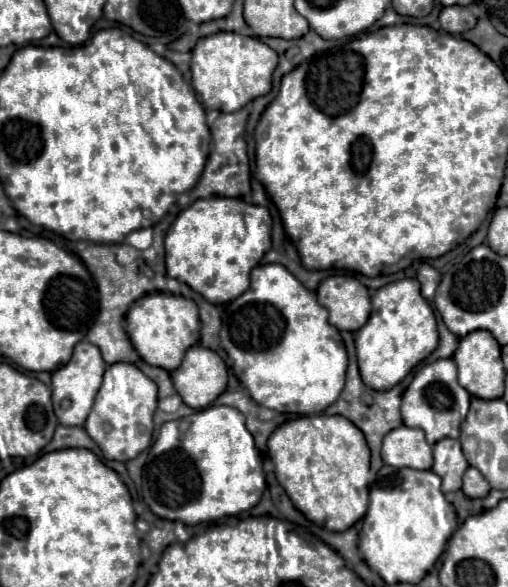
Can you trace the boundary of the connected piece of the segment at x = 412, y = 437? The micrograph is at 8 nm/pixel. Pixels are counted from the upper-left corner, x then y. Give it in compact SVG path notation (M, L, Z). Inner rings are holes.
M400 426L384 436L382 460L394 468L430 470L432 448L424 440L424 432L420 428Z

